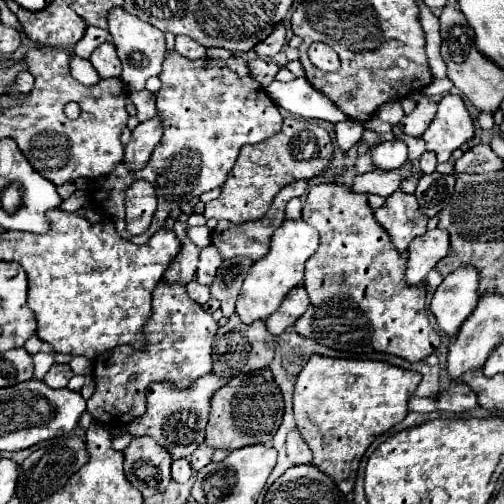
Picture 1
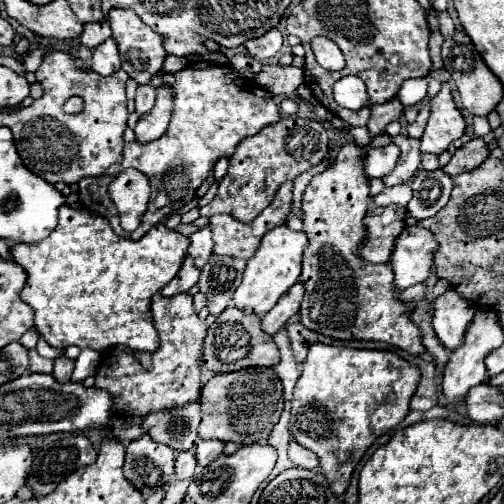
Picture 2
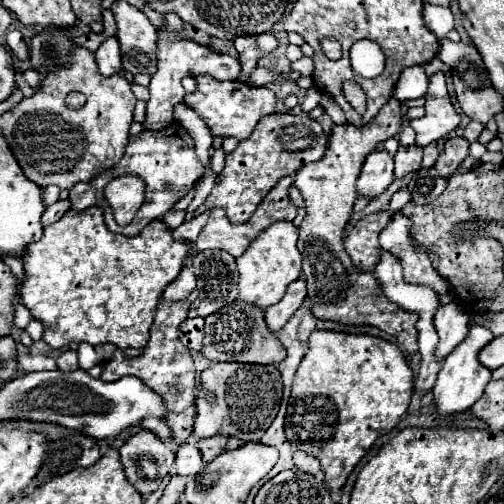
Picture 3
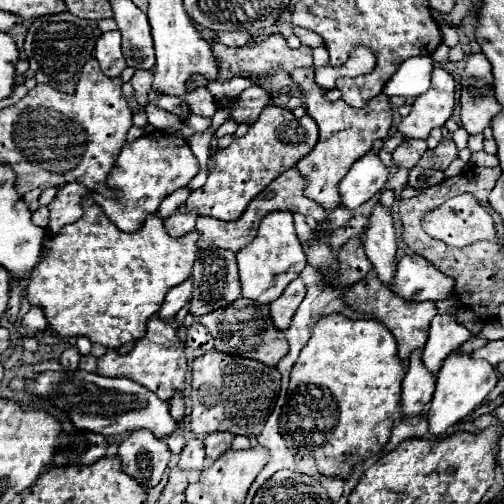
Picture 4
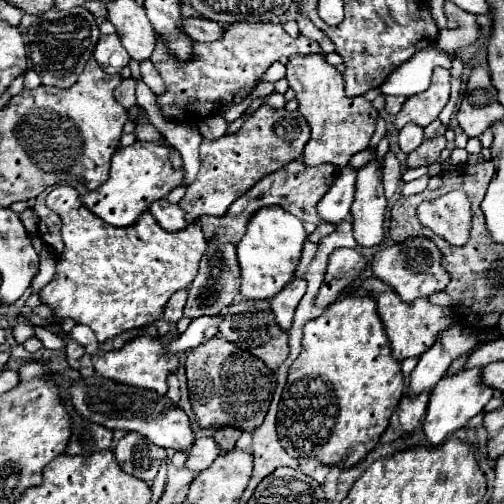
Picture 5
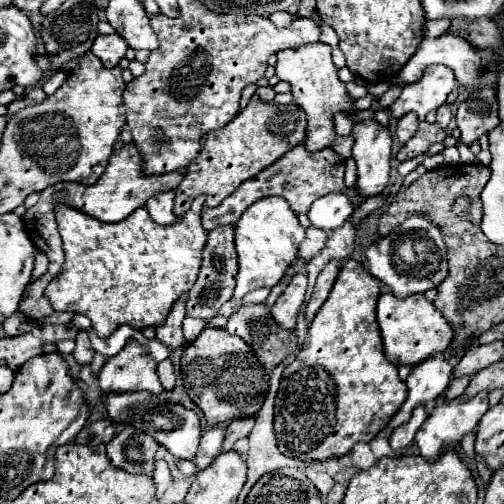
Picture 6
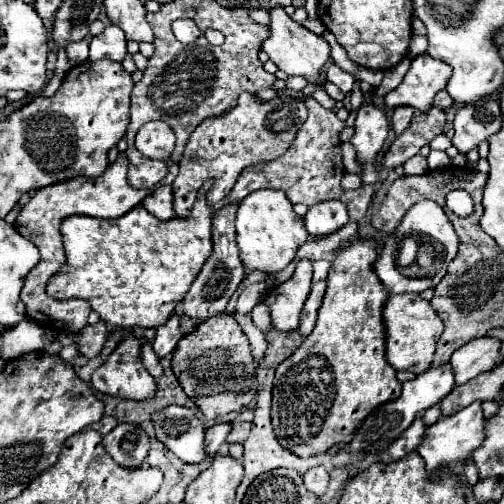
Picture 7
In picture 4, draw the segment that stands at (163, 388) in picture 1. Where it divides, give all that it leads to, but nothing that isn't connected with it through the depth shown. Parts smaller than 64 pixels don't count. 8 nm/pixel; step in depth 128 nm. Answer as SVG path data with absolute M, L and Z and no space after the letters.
M174 396L174 398L172 398L172 402L170 402L170 414L172 414L172 418L176 420L176 424L182 424L184 414L186 414L184 398L180 398L180 396Z

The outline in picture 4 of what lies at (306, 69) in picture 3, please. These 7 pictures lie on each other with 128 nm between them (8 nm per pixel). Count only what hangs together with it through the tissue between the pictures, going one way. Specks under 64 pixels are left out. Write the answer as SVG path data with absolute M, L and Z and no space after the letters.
M272 34L266 42L256 44L256 46L244 46L244 48L228 48L222 44L212 44L214 48L214 56L218 56L220 60L220 76L216 78L218 82L226 82L234 76L242 76L242 74L268 74L270 70L284 70L284 72L292 72L294 68L314 68L312 62L312 48L298 48L292 50L288 48L286 40L280 34Z

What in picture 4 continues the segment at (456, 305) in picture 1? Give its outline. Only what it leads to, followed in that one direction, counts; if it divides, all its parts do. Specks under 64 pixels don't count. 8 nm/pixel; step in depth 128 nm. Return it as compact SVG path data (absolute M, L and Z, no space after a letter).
M436 314L428 330L428 342L422 352L422 362L430 372L438 372L444 358L460 348L472 334L452 314Z

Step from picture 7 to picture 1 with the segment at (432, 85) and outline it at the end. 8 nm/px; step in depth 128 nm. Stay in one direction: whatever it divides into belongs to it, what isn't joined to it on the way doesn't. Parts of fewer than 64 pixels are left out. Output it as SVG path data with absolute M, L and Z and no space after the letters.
M448 94L438 104L438 112L424 132L426 148L436 152L438 162L448 162L452 152L474 136L474 122L460 96Z

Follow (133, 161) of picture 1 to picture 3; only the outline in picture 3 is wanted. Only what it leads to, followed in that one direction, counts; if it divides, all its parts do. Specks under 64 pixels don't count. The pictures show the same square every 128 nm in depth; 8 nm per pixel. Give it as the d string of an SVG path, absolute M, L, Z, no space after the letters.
M176 14L166 16L166 26L158 32L158 72L150 82L150 100L146 104L146 118L142 126L146 130L162 130L174 122L174 106L184 100L182 78L190 74L210 74L220 80L238 80L240 62L228 54L214 54L208 46L200 46L190 40L178 40L182 30L182 20Z

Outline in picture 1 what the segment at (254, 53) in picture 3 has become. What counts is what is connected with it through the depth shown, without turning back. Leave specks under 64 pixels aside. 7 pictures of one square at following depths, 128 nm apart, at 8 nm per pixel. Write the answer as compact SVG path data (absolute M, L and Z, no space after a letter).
M280 22L280 24L274 28L274 32L272 32L266 40L262 40L254 50L256 50L260 56L272 58L272 56L276 56L276 54L282 50L284 42L286 42L286 28L284 28L284 24Z

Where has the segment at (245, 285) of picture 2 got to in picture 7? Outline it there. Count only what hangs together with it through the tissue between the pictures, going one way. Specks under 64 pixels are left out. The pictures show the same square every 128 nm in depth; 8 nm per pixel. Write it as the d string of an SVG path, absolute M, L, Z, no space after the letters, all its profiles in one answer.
M260 190L248 196L238 206L236 214L236 242L240 248L240 260L248 276L254 270L276 274L284 270L296 256L296 250L310 238L304 228L302 216L298 216L292 208L292 202L284 196L284 192L276 190Z

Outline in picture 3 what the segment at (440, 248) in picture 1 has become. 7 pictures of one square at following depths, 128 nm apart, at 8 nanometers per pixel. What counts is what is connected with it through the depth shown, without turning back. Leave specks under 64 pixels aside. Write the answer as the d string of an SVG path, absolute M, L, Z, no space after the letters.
M401 212L394 214L388 228L384 228L379 236L380 246L398 258L404 268L404 280L434 288L442 304L446 304L452 300L450 284L432 268L428 254L410 238L411 225L411 221Z

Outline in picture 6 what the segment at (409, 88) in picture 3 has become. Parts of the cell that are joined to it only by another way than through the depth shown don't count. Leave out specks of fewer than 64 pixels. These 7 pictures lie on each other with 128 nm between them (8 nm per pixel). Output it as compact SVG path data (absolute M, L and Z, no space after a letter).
M447 31L436 38L424 38L420 48L416 50L416 54L404 64L404 68L398 72L398 76L394 80L390 80L390 84L398 84L398 86L414 84L414 82L418 82L422 78L424 70L430 64L444 64L444 66L448 66L454 72L456 80L462 86L466 86L466 88L470 88L474 82L482 80L482 76L484 76L482 74L482 66L480 66L480 56L476 54L476 48L472 48L468 42L464 42L460 38L454 38L454 35Z

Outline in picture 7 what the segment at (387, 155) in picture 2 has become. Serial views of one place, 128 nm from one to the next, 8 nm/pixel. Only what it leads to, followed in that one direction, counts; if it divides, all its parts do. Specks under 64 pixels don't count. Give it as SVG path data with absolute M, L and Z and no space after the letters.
M326 200L312 208L304 216L304 224L310 236L328 236L340 230L348 222L348 208L340 200Z

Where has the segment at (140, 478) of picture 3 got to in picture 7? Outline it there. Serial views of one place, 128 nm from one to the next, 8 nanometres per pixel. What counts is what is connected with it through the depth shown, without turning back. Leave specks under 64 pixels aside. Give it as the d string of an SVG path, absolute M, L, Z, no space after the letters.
M118 424L104 436L104 448L122 468L140 468L150 450L150 438L136 424Z

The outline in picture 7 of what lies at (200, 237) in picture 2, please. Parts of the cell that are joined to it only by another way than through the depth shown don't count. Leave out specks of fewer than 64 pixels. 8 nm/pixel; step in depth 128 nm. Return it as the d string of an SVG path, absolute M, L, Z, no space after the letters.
M160 186L156 188L150 196L144 198L144 208L154 214L158 220L170 220L174 218L174 208L172 208L174 196L172 196L172 188L170 186Z

